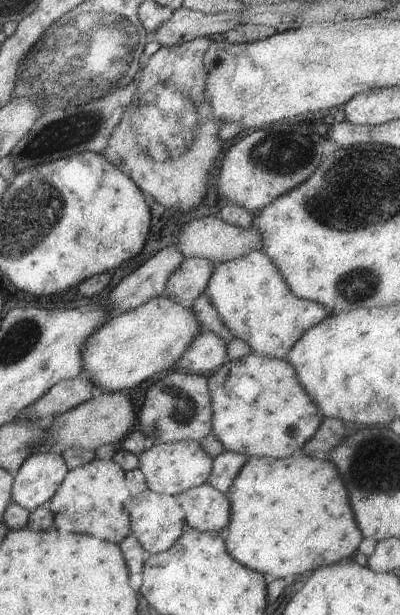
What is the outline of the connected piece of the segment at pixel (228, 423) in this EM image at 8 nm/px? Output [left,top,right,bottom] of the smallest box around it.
[207,352,324,459]

